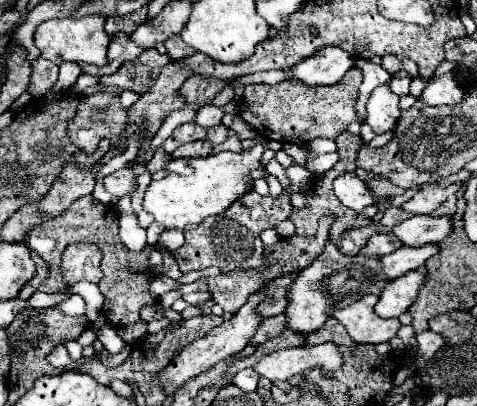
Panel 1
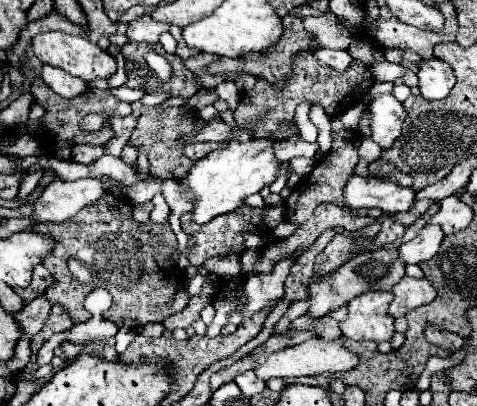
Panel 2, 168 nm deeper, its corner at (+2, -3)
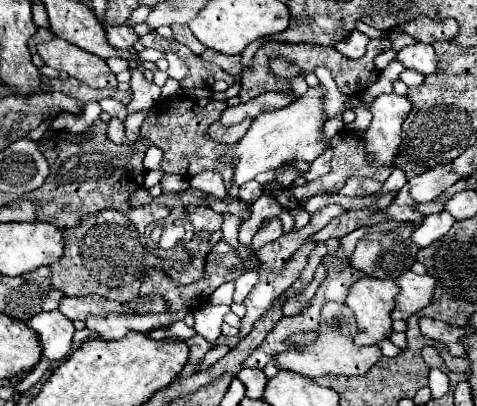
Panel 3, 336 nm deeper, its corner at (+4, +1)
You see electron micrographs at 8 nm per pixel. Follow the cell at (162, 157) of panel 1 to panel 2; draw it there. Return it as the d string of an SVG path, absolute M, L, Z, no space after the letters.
M134 102L134 116L138 118L138 126L132 132L130 142L134 146L144 146L148 150L150 173L158 178L174 178L182 180L186 172L190 172L190 164L194 164L184 154L184 146L178 144L178 136L194 134L198 128L204 128L206 122L200 118L198 112L190 108L160 108L160 106L144 106L142 102Z

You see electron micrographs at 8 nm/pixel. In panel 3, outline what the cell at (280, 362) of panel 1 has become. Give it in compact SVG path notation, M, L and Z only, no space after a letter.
M326 302L322 308L322 318L320 318L320 332L316 342L302 346L300 350L286 350L278 352L272 356L276 362L278 370L290 370L298 372L308 378L324 376L324 374L344 374L344 376L360 376L366 374L382 356L378 346L356 346L354 338L356 336L356 320L350 312L348 306L338 304L338 302Z

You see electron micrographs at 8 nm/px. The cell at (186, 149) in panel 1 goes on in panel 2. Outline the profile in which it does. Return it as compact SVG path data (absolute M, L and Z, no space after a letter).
M200 142L200 144L188 144L184 148L184 154L190 158L190 160L200 160L202 156L206 156L208 152L212 150L218 150L220 144L214 144L214 142Z

